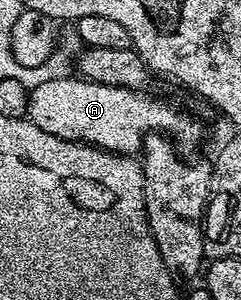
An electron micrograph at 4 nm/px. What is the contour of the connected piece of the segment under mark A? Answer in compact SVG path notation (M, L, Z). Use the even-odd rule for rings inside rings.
M80 76L54 78L45 80L45 84L30 87L26 117L34 122L35 129L49 132L49 136L70 142L85 142L115 154L132 156L142 151L143 139L149 134L165 134L180 143L195 142L202 136L202 128L189 115L149 95L129 88L88 82Z

